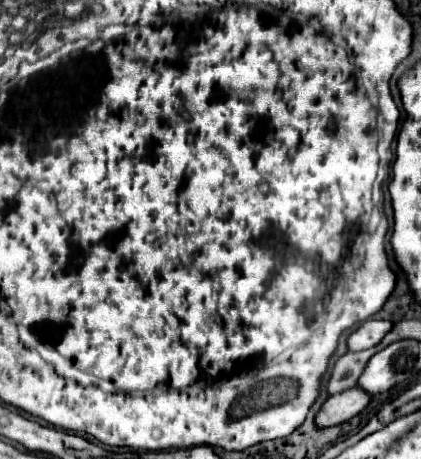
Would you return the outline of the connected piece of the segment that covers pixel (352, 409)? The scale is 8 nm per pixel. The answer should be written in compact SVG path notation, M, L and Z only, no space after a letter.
M356 386L342 394L334 394L322 404L320 412L314 416L314 424L318 428L338 426L338 424L350 420L352 416L356 416L368 402L370 402L370 396L364 394L364 390L360 390Z

